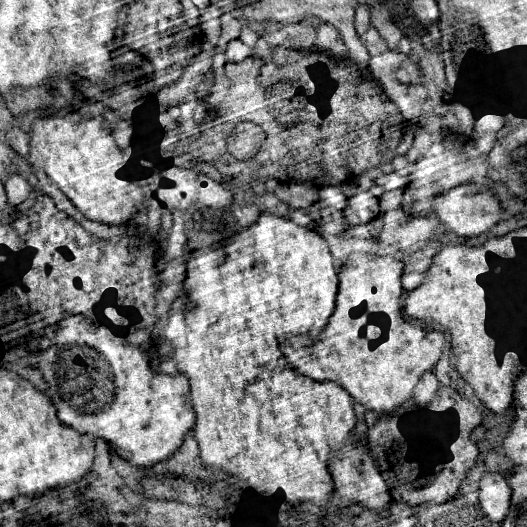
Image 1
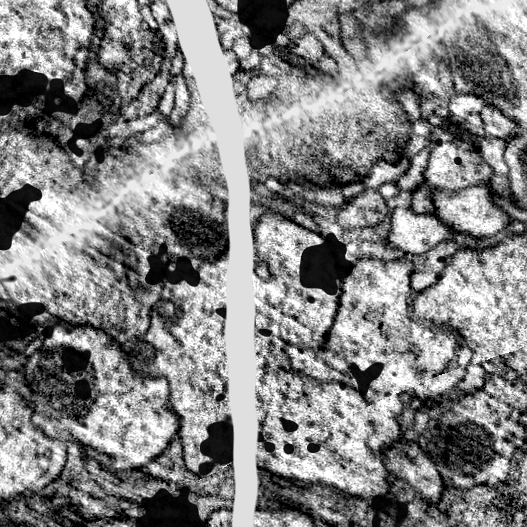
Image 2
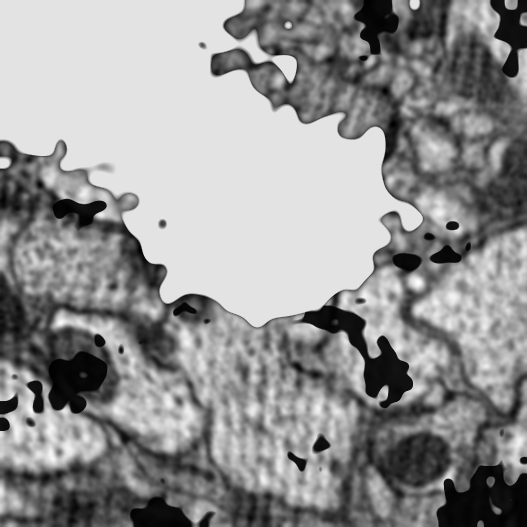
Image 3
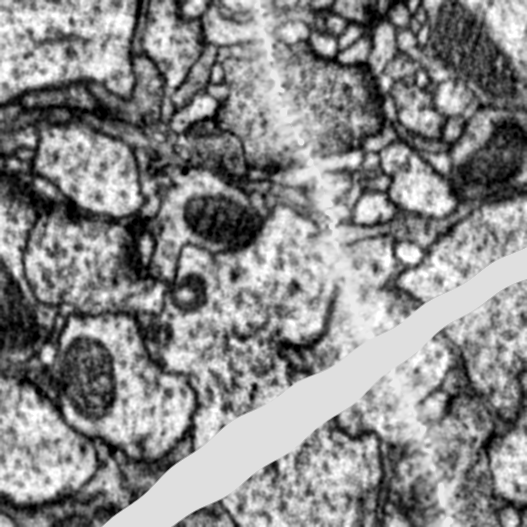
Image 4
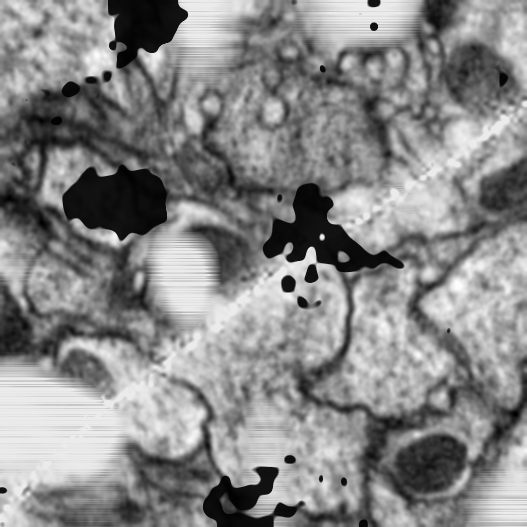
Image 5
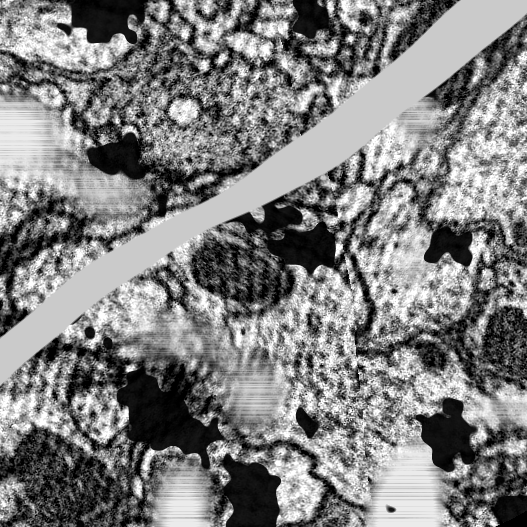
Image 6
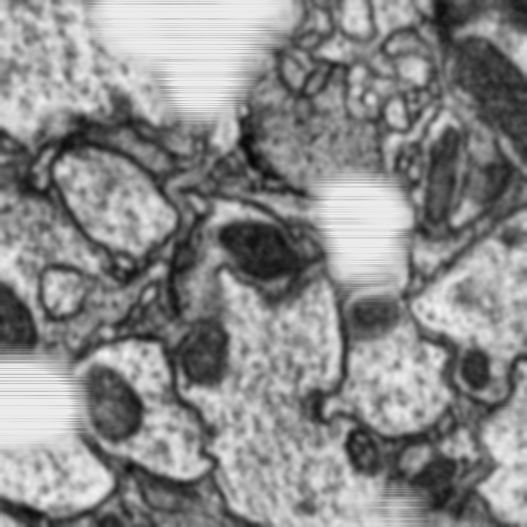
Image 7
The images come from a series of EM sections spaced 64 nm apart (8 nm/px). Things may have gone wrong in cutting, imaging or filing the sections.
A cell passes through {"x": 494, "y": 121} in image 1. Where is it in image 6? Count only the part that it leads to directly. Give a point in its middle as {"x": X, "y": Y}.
{"x": 356, "y": 10}

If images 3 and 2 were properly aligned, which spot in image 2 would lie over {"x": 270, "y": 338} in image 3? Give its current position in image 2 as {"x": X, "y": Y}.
{"x": 274, "y": 344}

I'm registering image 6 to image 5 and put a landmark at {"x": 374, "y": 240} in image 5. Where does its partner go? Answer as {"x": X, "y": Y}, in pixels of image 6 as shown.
{"x": 360, "y": 194}

